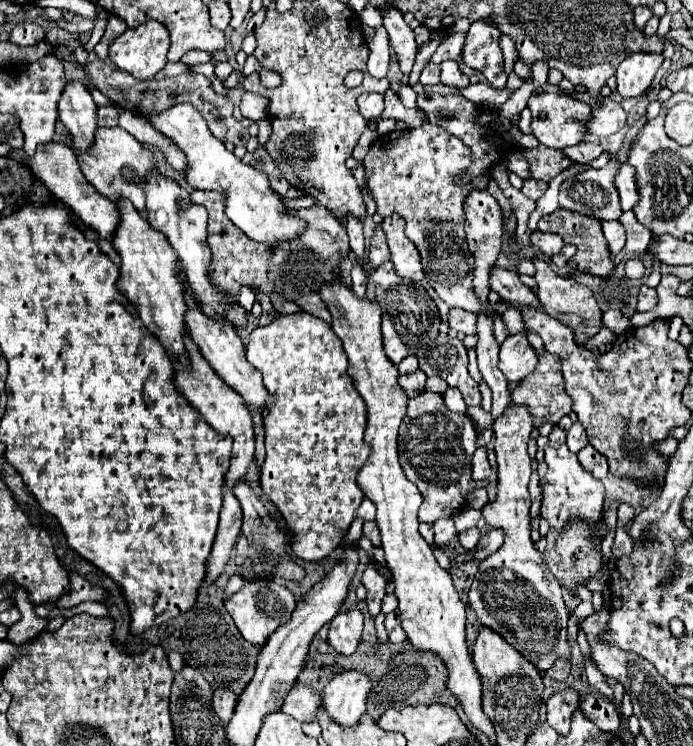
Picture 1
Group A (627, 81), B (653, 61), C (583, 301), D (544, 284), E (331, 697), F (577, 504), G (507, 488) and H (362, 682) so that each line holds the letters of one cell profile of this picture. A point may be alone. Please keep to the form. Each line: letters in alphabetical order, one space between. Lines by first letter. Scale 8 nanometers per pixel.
A B
C D
E H
F
G

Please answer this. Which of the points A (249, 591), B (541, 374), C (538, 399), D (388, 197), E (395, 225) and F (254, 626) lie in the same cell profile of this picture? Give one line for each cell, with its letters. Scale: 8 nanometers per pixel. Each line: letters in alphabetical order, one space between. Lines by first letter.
A F
B C
D
E

